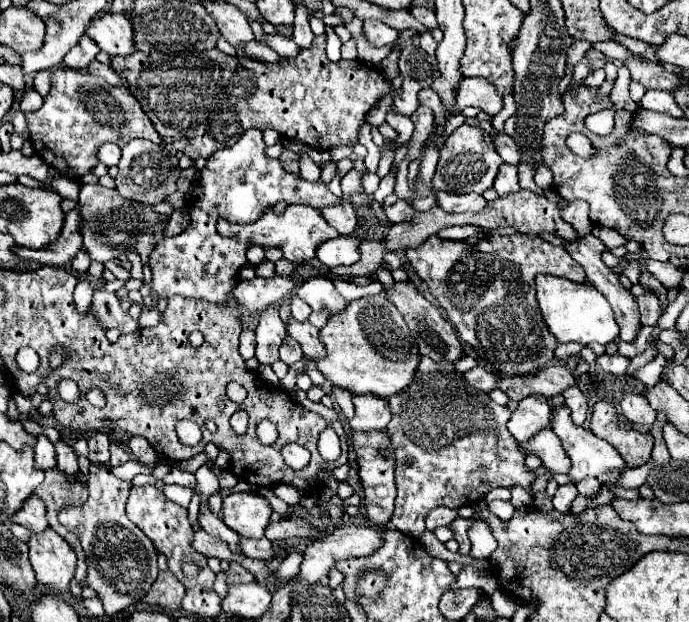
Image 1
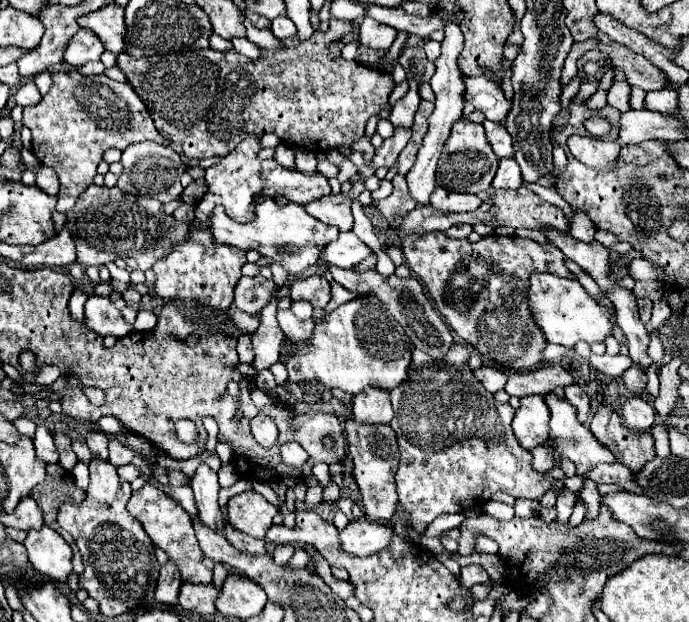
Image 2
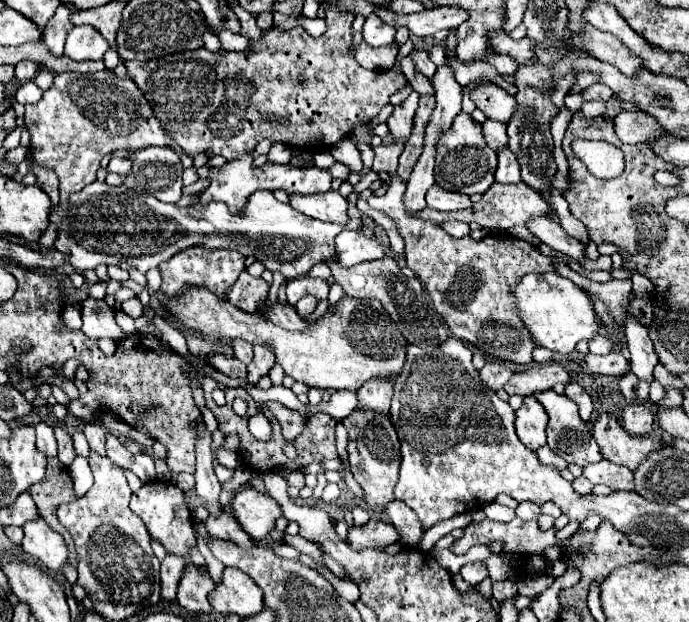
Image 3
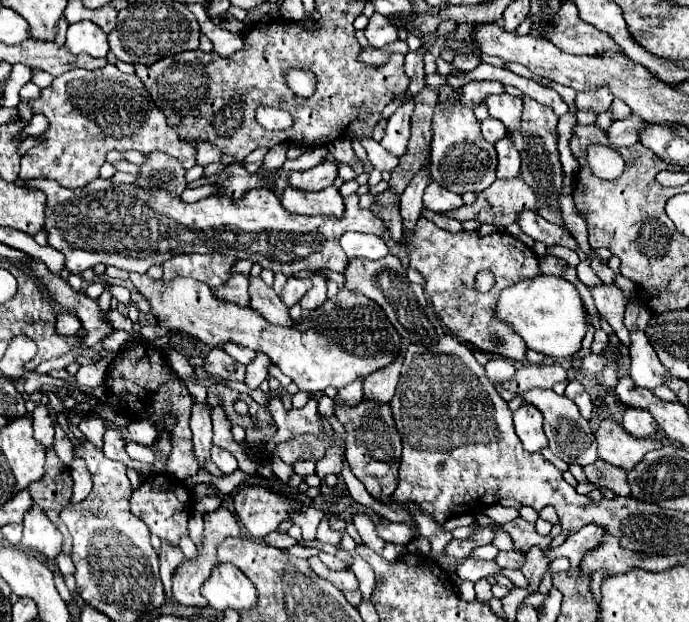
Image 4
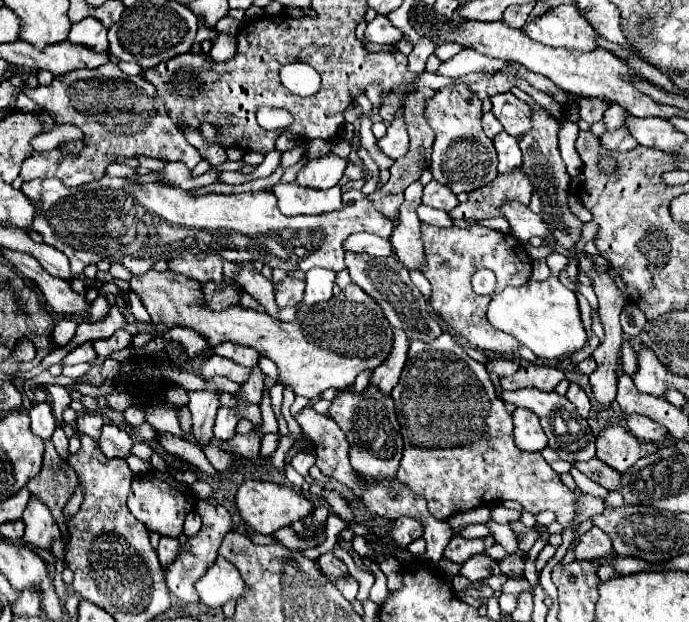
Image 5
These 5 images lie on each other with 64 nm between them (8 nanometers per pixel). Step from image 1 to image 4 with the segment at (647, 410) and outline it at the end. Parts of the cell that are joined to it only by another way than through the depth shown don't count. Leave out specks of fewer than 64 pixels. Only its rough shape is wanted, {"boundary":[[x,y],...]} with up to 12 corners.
{"boundary":[[634,408],[624,412],[622,426],[636,438],[658,432],[648,412]]}

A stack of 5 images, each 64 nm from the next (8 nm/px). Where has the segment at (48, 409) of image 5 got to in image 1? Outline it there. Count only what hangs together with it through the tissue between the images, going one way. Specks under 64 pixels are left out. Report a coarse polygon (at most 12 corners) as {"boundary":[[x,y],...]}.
{"boundary":[[38,434],[34,452],[36,466],[48,470],[56,466],[54,444]]}

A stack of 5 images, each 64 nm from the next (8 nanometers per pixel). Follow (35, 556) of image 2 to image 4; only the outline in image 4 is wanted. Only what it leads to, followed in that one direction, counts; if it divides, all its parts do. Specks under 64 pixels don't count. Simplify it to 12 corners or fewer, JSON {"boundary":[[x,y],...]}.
{"boundary":[[42,508],[24,516],[20,542],[56,558],[62,550],[60,530]]}

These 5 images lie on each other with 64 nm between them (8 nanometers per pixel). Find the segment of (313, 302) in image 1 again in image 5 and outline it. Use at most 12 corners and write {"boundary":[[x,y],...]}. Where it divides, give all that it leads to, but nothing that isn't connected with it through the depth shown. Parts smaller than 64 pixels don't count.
{"boundary":[[286,276],[274,284],[278,308],[298,306],[304,282]]}

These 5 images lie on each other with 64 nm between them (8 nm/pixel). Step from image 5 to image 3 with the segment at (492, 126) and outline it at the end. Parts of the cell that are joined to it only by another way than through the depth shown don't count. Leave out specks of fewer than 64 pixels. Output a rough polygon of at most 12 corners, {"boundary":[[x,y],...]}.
{"boundary":[[486,120],[482,134],[492,150],[508,144],[506,126]]}

